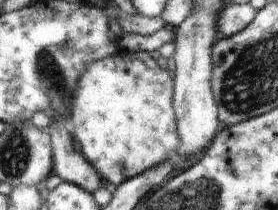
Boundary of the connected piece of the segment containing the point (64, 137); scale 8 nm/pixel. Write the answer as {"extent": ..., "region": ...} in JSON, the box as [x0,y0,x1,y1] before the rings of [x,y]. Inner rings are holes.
{"extent":[46,117,113,194],"region":[[[64,117],[51,119],[46,129],[51,137],[53,174],[59,175],[65,182],[78,185],[91,194],[102,187],[113,188],[95,167],[84,159],[82,153],[74,150],[72,146],[74,139],[71,137],[67,119]]]}

